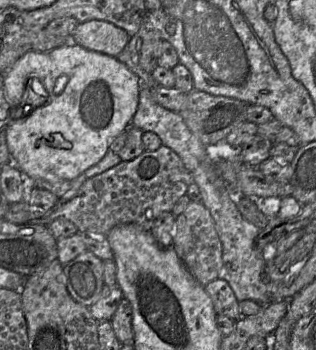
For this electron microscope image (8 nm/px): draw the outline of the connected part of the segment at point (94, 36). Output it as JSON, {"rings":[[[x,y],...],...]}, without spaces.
{"rings":[[[101,20],[77,24],[71,36],[72,43],[112,57],[124,51],[129,40],[130,37],[123,29]]]}

